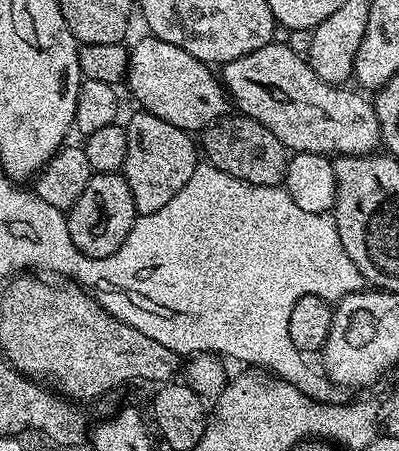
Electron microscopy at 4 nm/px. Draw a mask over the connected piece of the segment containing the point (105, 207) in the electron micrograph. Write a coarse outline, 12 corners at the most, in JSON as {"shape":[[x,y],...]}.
{"shape":[[98,172],[67,213],[89,258],[123,246],[138,215],[124,175]]}

